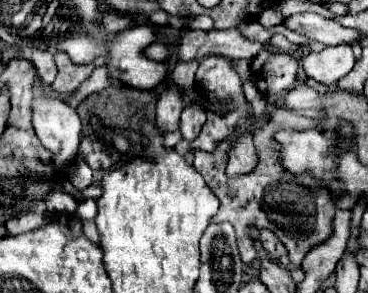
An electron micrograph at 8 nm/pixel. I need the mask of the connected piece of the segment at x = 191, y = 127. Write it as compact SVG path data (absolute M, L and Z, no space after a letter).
M187 103L183 113L181 113L181 127L179 127L179 131L183 133L183 137L187 141L193 141L199 135L205 119L207 119L207 113L205 113L205 109L199 103Z

